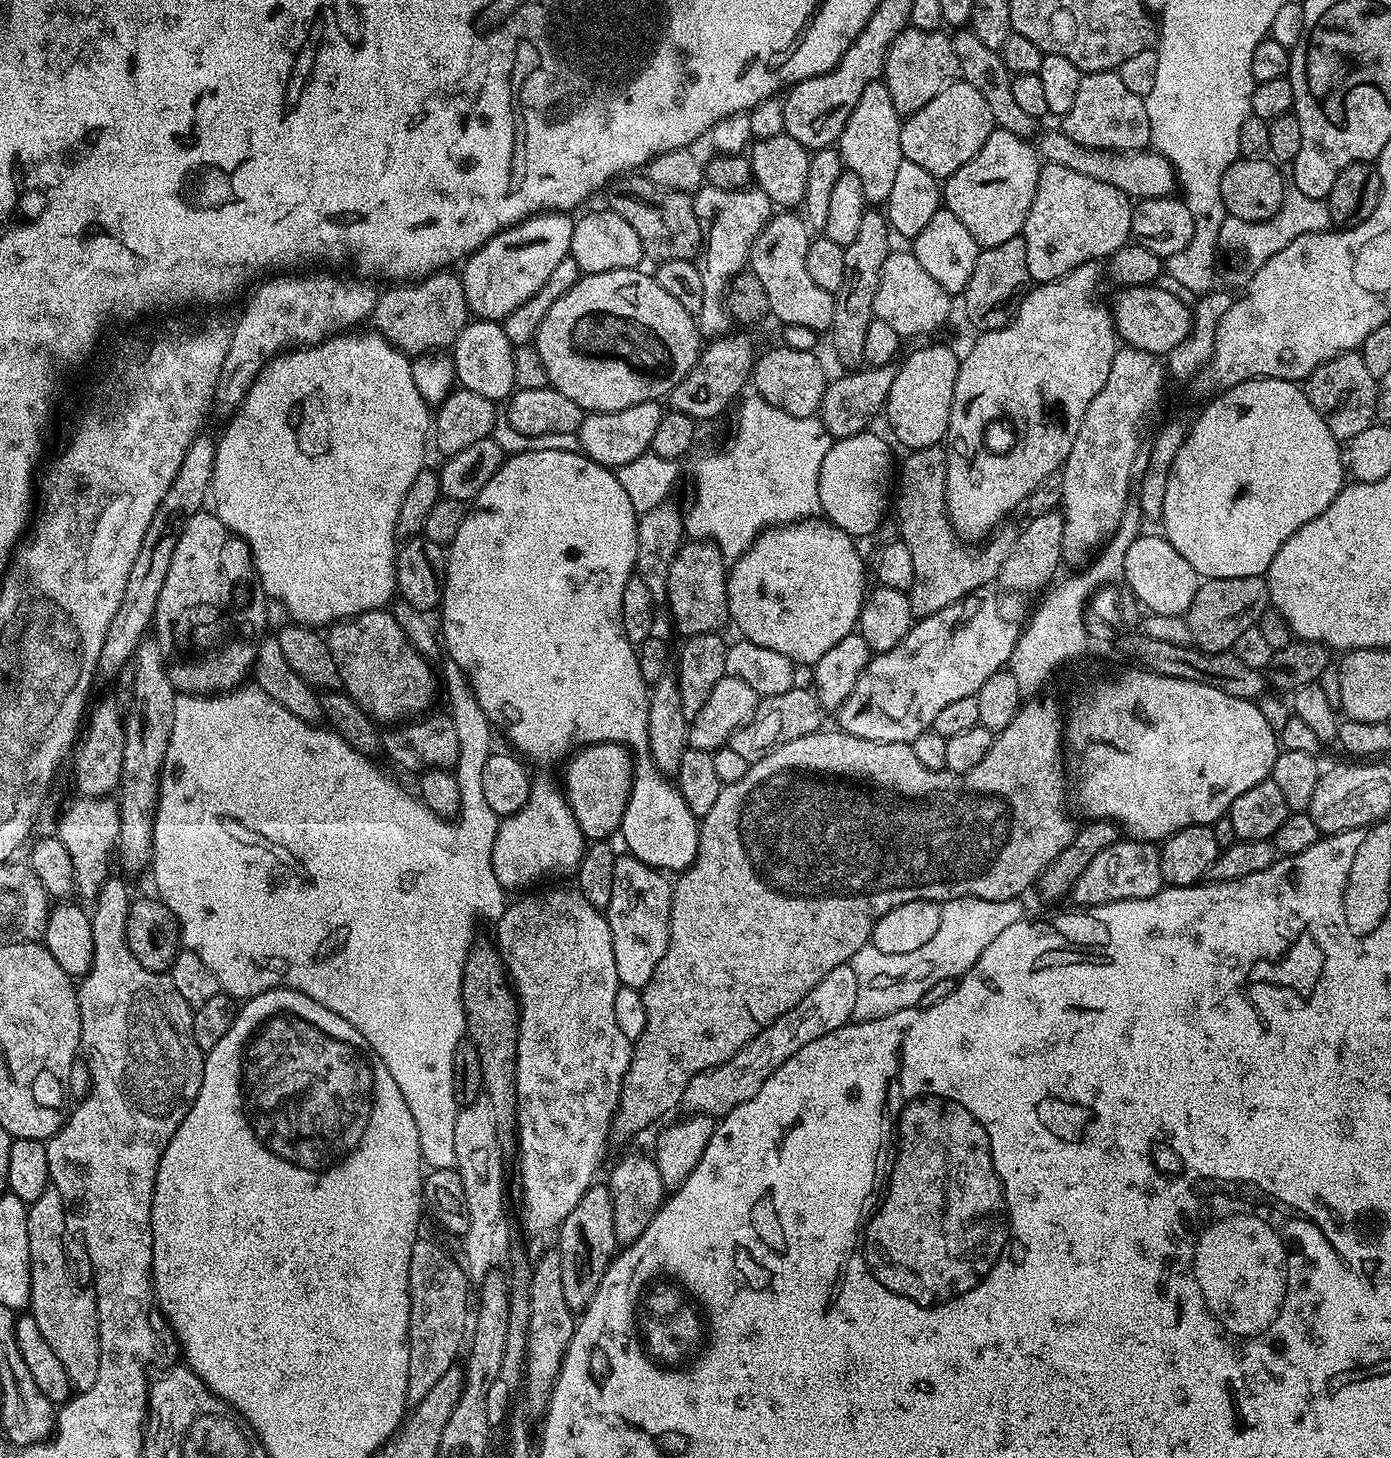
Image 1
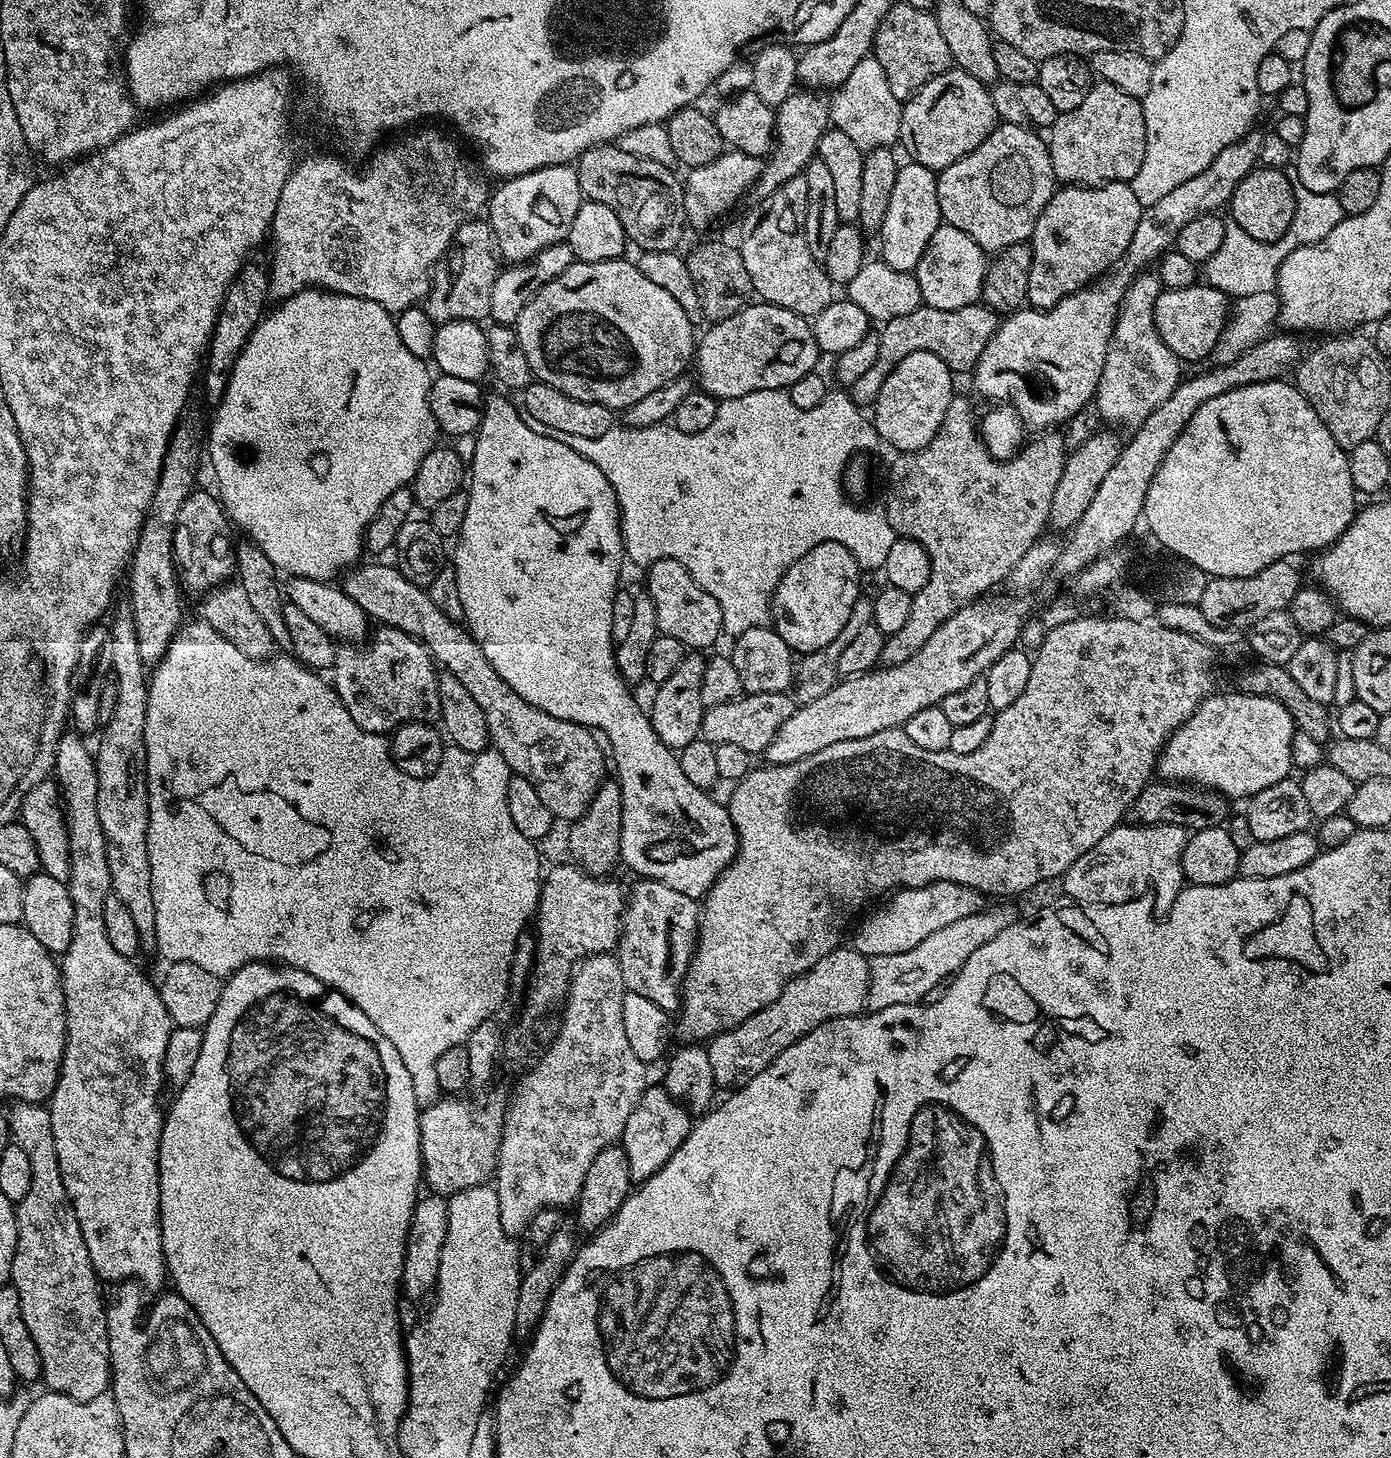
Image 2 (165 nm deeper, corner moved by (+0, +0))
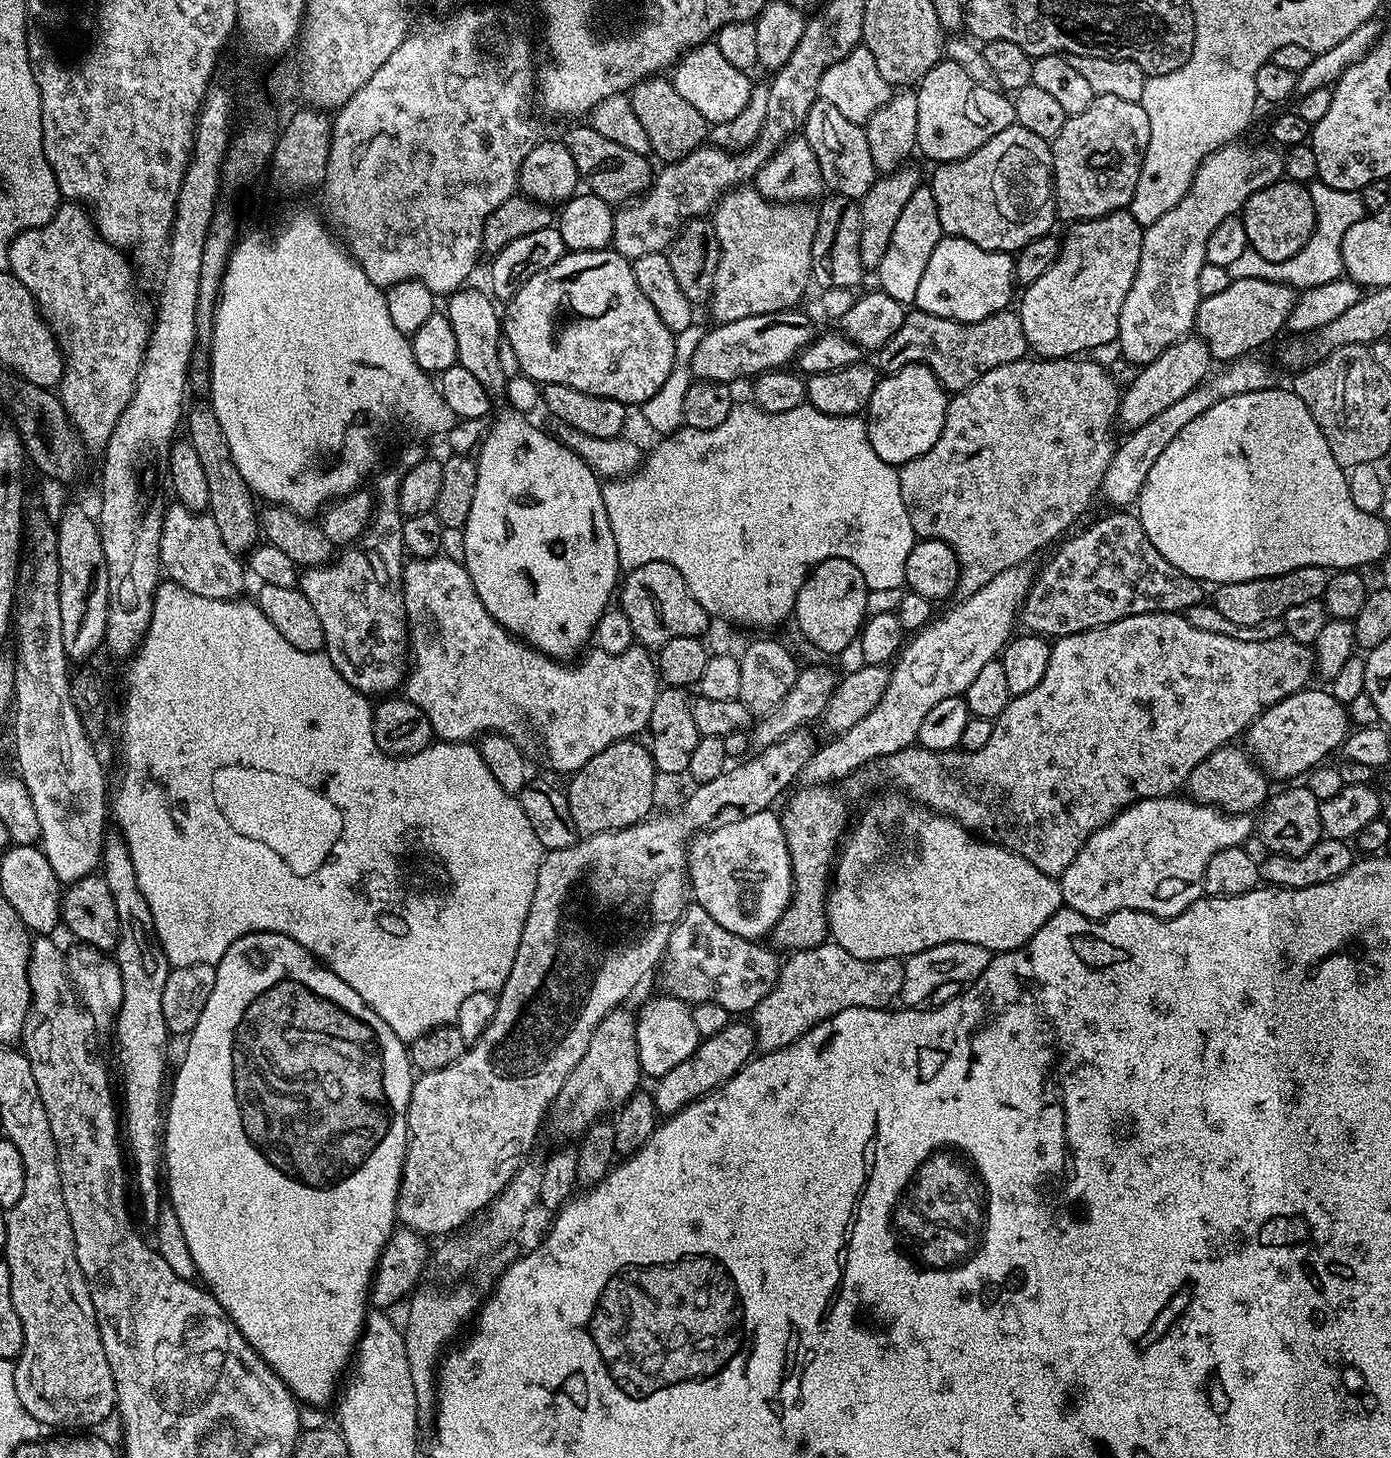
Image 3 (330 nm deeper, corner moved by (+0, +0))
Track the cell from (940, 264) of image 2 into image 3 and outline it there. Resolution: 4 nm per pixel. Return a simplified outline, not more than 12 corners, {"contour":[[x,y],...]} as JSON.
{"contour":[[945,234],[915,307],[959,324],[1011,305],[1016,265]]}

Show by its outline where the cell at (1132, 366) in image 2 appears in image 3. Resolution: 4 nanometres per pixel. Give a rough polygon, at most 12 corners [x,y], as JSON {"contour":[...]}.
{"contour":[[1231,142],[1144,228],[1116,340],[1135,366],[1193,331],[1206,242],[1284,152]]}

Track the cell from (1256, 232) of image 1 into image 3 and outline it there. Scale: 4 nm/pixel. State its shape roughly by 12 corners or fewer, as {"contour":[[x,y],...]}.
{"contour":[[1307,185],[1316,228],[1281,264],[1251,250],[1233,280],[1303,290],[1345,275],[1342,238],[1366,215],[1360,193]]}

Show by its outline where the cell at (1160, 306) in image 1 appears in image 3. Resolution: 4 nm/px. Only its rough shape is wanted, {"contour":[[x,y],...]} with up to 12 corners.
{"contour":[[1233,280],[1201,299],[1195,335],[1213,361],[1255,353],[1285,331],[1298,292]]}

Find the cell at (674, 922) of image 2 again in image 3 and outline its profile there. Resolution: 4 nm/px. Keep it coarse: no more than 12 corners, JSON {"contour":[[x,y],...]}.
{"contour":[[689,903],[668,939],[663,991],[751,1013],[781,957]]}

